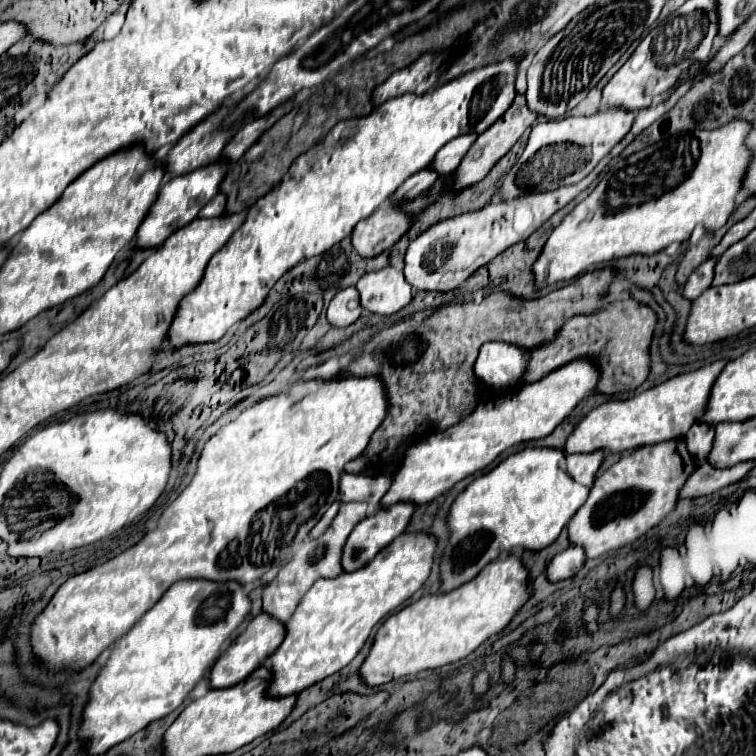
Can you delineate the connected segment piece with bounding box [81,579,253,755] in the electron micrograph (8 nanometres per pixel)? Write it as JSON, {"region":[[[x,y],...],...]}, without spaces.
{"region":[[[181,579],[173,583],[165,595],[151,607],[117,643],[101,669],[99,677],[91,687],[91,697],[83,713],[81,737],[87,741],[87,751],[91,755],[101,755],[109,747],[121,743],[133,733],[147,727],[151,721],[161,719],[175,711],[193,687],[209,673],[217,663],[223,647],[231,643],[233,631],[241,627],[251,611],[251,597],[245,585],[237,581],[207,581],[207,579]]]}

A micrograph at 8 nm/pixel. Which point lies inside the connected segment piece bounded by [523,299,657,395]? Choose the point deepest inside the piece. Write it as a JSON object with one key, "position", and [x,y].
{"position":[619,336]}

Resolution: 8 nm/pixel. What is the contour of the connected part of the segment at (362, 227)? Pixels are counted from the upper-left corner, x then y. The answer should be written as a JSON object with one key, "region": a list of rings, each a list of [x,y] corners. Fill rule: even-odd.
{"region":[[[385,203],[377,215],[363,219],[351,233],[351,243],[363,257],[375,257],[389,249],[409,229],[409,217]]]}

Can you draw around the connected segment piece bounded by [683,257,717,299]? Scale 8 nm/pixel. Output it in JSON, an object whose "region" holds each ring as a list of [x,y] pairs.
{"region":[[[711,257],[701,267],[697,267],[697,271],[693,271],[693,275],[687,279],[687,283],[683,287],[683,295],[687,299],[697,299],[697,295],[701,295],[701,291],[711,287],[713,277],[715,277],[715,263],[717,263],[717,259]]]}

